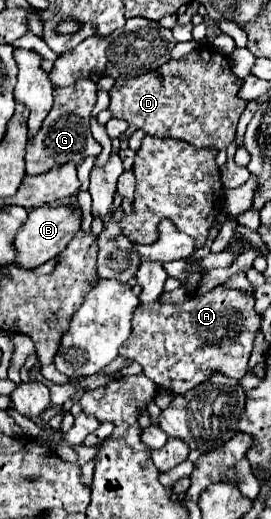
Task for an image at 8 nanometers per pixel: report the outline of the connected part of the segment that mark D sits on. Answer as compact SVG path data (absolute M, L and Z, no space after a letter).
M197 47L177 61L163 67L125 79L121 89L111 89L109 111L115 119L143 129L147 135L183 139L199 149L227 149L237 131L237 121L247 107L239 97L243 79L229 65L229 59L213 47Z

